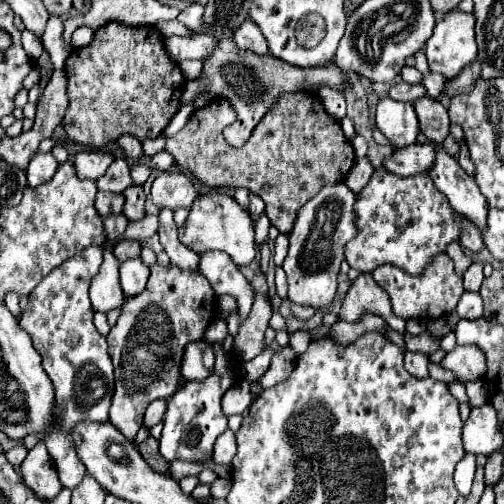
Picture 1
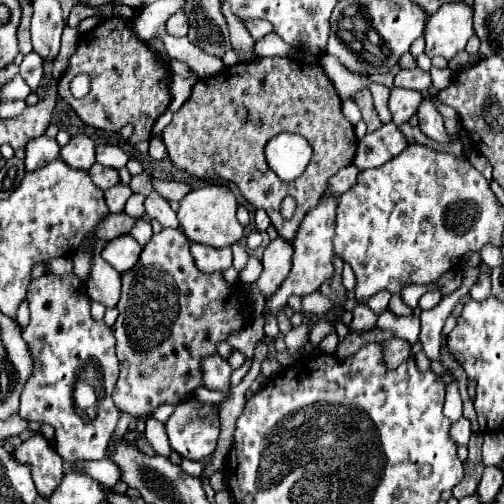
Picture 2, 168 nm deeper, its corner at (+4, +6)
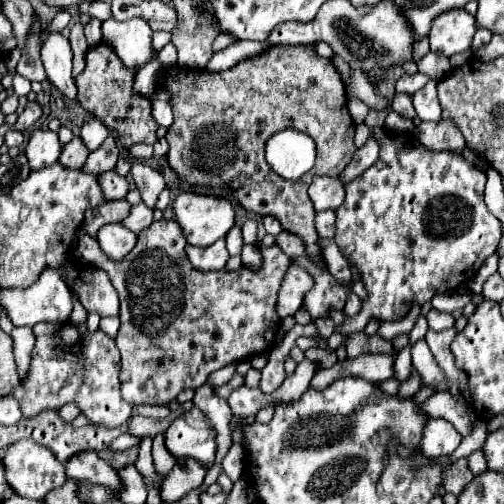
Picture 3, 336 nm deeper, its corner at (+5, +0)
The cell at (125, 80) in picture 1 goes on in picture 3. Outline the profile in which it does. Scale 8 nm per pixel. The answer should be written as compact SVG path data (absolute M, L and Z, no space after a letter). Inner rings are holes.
M94 45L88 55L86 55L86 69L82 71L82 75L78 75L76 83L78 83L78 101L84 109L88 109L94 117L98 117L108 129L116 131L120 135L120 145L124 149L132 147L134 143L148 143L154 145L156 143L156 129L158 123L152 117L152 105L150 99L146 97L138 97L132 91L132 81L134 81L136 69L126 67L116 51L106 45Z

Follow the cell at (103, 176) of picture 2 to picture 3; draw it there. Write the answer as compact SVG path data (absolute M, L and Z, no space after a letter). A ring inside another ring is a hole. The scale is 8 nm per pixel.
M108 133L106 141L88 155L82 171L94 173L94 175L100 175L102 171L110 171L110 169L114 169L118 155L120 155L120 149L116 145L116 139L112 133Z

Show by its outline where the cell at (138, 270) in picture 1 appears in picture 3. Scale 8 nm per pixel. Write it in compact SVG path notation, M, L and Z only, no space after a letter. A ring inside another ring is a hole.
M110 223L110 225L104 225L100 231L98 231L98 243L102 247L102 251L118 261L118 259L124 259L124 255L130 253L130 249L134 247L136 243L136 235L126 229L122 223Z

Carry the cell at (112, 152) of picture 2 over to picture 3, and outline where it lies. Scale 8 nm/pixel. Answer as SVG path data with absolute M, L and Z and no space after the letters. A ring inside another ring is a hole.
M92 117L90 121L80 125L80 139L84 139L84 145L94 151L100 147L102 139L106 139L106 125L98 123L96 117Z

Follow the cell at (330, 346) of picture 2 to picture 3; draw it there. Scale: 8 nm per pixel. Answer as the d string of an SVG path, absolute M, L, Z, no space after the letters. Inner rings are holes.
M378 125L376 127L370 127L370 135L380 143L378 161L360 179L354 179L354 183L348 183L346 185L346 201L336 211L338 217L336 217L334 239L338 243L338 247L340 247L340 251L342 251L342 255L360 269L362 283L364 283L364 287L368 291L368 299L362 301L362 311L358 315L349 317L346 324L336 326L335 332L344 335L362 331L369 319L398 321L404 315L408 315L408 311L412 309L412 305L422 305L422 303L430 301L434 295L438 295L438 293L456 291L456 287L460 287L462 283L468 283L478 273L478 269L482 267L482 263L496 251L496 247L500 243L500 237L502 237L502 225L500 225L500 221L496 217L492 217L492 215L488 217L488 209L486 209L486 203L484 203L484 193L482 191L484 191L484 185L486 185L486 175L482 171L478 171L472 163L468 163L462 155L450 153L450 151L430 151L412 133L394 133L394 131L388 131L386 127L378 127Z

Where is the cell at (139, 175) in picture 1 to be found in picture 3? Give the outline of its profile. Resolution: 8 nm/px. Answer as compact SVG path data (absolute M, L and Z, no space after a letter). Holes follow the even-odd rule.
M134 163L130 173L134 177L134 183L136 183L138 191L142 193L142 201L148 207L154 207L154 203L158 199L158 193L166 187L164 177L158 171L154 171L152 167L144 165L144 163Z

